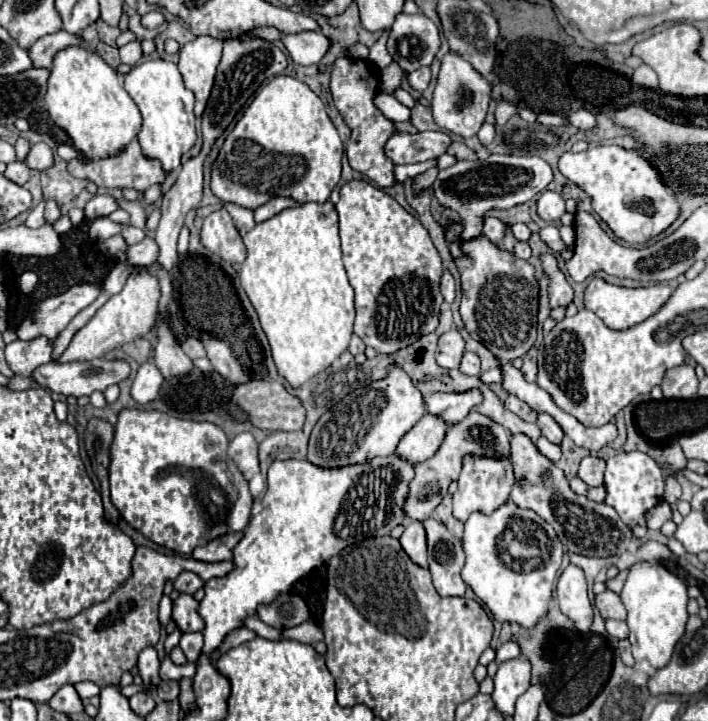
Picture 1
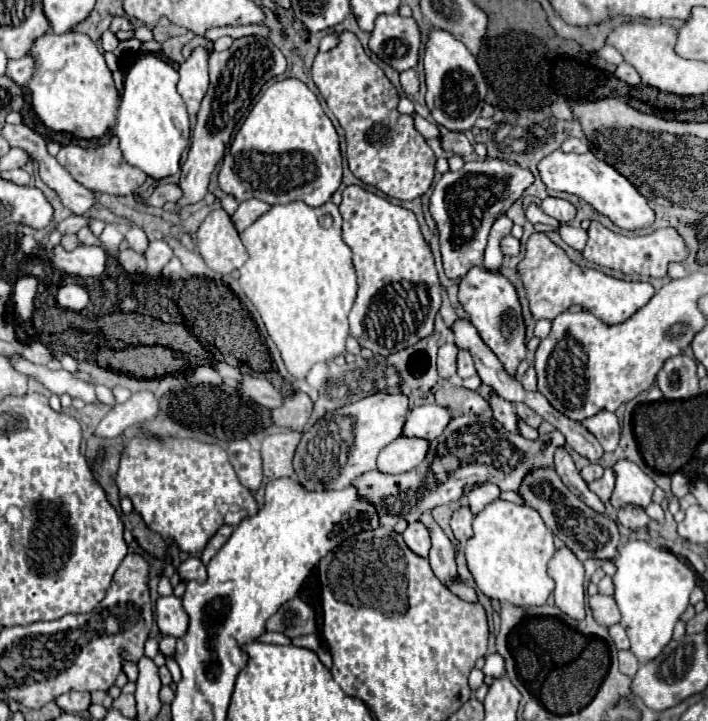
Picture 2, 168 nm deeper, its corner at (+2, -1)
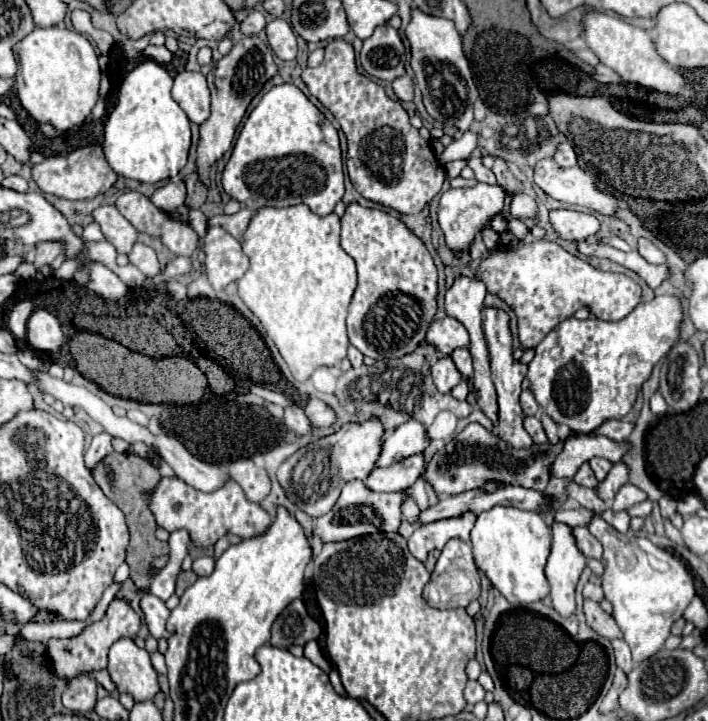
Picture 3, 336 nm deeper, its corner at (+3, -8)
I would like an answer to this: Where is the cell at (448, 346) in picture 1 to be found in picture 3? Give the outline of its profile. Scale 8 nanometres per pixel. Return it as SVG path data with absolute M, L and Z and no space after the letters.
M446 355L432 365L432 379L440 393L448 393L454 385L458 385L462 381L462 375L458 373L454 361Z

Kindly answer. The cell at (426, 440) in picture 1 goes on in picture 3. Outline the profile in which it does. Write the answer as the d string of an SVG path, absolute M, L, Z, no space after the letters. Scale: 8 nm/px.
M410 455L390 467L376 467L368 475L366 487L372 491L404 491L416 483L422 469L424 455Z

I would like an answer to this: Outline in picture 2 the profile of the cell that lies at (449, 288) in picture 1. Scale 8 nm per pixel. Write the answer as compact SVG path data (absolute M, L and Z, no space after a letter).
M469 160L459 172L449 170L439 178L439 182L435 182L429 210L437 222L447 278L461 278L473 266L483 264L483 252L493 222L509 208L509 204L523 196L531 182L533 174L529 170L503 160Z

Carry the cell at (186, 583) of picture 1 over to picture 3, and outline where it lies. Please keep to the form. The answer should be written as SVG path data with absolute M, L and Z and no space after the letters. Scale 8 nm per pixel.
M200 557L192 563L192 571L198 575L198 577L206 577L214 571L214 559L212 557Z

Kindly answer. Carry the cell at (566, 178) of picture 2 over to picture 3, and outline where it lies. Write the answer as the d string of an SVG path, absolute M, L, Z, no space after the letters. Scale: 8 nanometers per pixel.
M542 159L536 163L534 167L534 183L546 193L550 195L552 199L556 201L564 201L564 203L574 203L574 205L582 205L582 207L588 207L592 211L598 211L602 215L608 215L608 217L616 217L616 209L618 209L618 197L614 197L612 193L604 191L598 187L598 179L588 175L582 167L570 167L570 169L564 169L564 167L558 167L558 163L554 159Z

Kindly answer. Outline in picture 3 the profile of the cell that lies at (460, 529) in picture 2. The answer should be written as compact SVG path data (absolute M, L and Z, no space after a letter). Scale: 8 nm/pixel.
M454 537L446 543L442 555L438 557L432 579L424 587L424 599L430 607L452 609L452 607L466 607L470 601L478 597L480 597L480 573L472 561L472 547L466 541Z

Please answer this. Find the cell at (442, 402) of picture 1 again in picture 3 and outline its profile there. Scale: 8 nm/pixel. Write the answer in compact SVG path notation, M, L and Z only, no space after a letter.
M410 419L402 423L400 427L396 427L388 435L388 441L384 439L384 447L382 447L382 453L376 465L388 467L408 455L422 453L428 447L428 443L430 443L430 437L426 433L426 427L420 421Z

